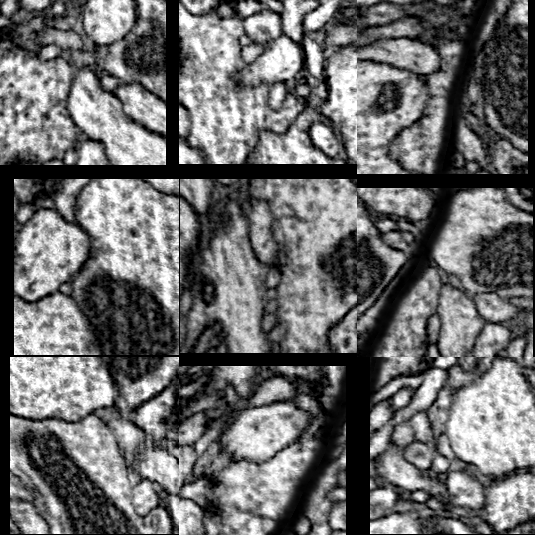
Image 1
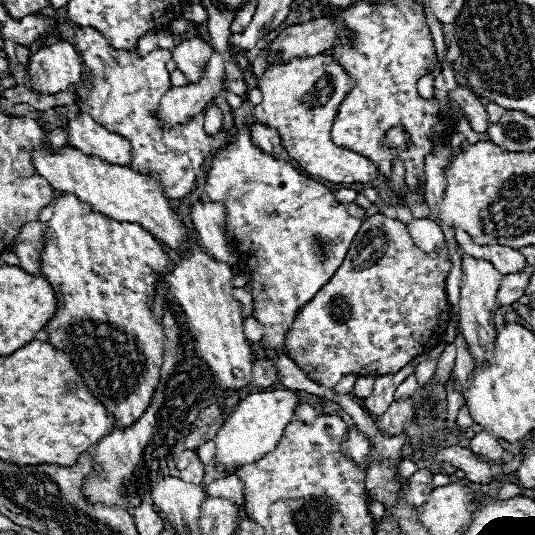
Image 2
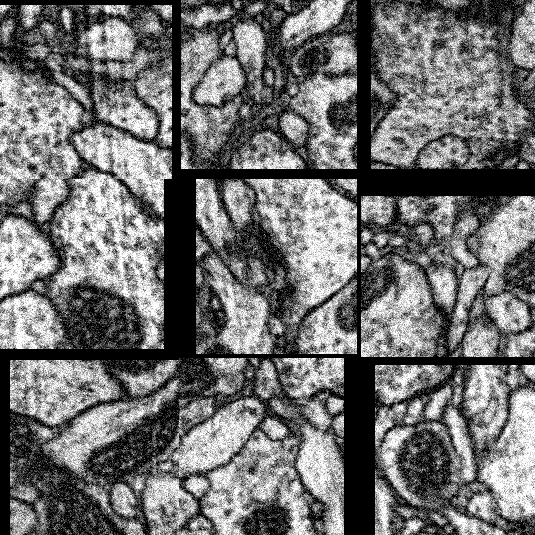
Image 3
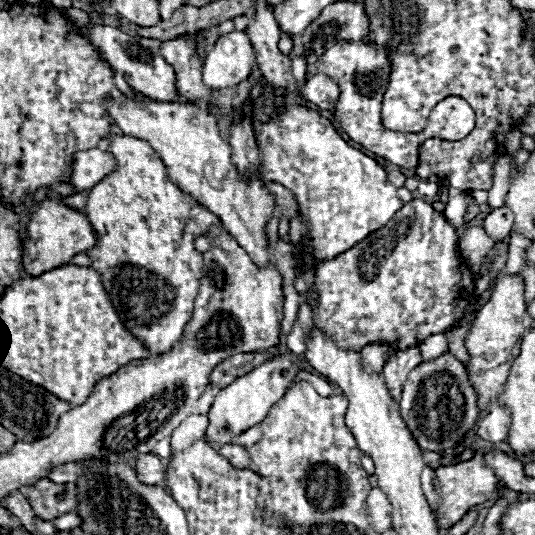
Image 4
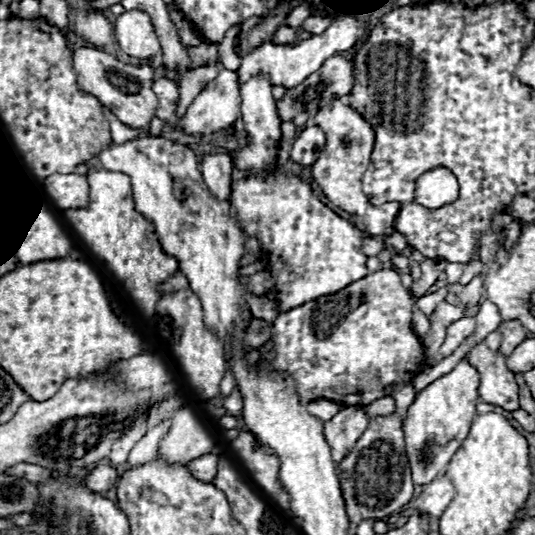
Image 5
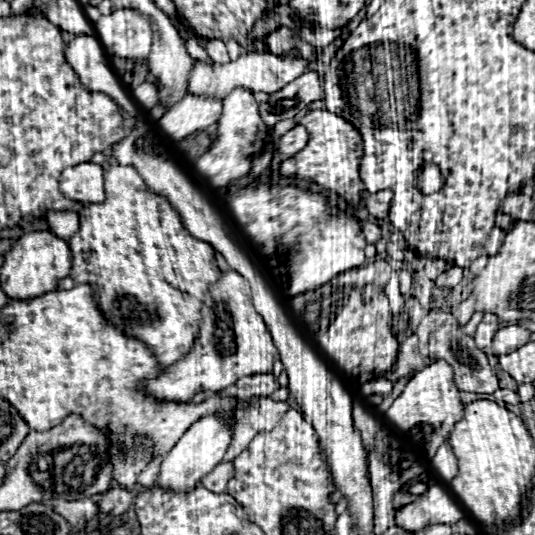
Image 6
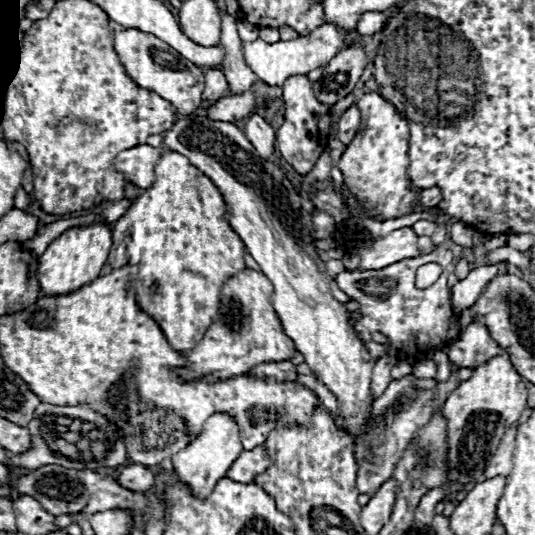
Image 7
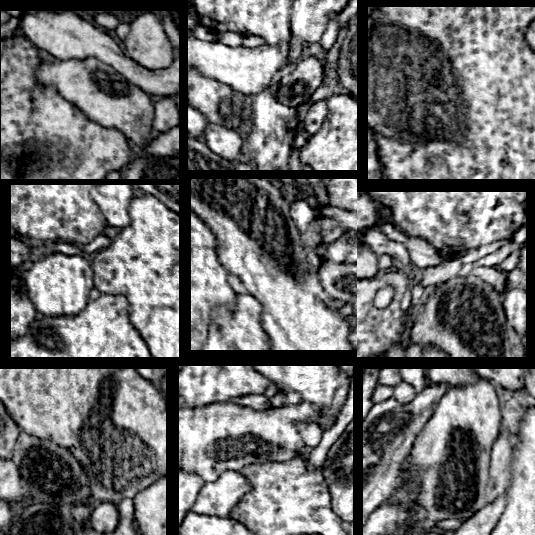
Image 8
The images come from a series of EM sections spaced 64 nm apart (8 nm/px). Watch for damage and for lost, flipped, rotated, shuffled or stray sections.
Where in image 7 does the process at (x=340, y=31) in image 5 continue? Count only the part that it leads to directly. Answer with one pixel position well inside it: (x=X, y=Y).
(x=274, y=64)

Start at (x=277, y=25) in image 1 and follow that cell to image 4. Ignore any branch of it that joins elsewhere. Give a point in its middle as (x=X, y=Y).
(x=265, y=33)

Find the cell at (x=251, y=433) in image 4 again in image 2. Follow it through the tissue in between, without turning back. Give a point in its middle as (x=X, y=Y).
(x=231, y=487)

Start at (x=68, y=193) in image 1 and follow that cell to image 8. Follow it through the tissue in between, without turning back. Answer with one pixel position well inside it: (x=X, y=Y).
(x=112, y=199)

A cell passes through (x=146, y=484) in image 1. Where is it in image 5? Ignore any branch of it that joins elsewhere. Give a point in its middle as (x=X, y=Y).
(x=104, y=478)

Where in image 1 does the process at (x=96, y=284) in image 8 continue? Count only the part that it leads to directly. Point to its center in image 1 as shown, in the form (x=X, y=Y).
(x=135, y=289)

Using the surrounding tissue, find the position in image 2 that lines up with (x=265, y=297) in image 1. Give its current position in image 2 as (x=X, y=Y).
(x=230, y=301)

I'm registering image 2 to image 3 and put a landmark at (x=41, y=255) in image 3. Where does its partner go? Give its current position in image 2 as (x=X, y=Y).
(x=41, y=302)

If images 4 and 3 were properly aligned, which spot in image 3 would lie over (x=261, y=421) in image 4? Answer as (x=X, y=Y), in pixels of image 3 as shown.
(x=216, y=468)

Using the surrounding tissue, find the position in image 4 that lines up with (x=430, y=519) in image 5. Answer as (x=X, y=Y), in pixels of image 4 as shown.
(x=498, y=444)

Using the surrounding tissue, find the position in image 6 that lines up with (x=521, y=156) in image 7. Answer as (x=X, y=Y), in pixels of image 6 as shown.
(x=470, y=179)

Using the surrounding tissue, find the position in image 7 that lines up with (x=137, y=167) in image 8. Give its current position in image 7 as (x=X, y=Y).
(x=180, y=129)

